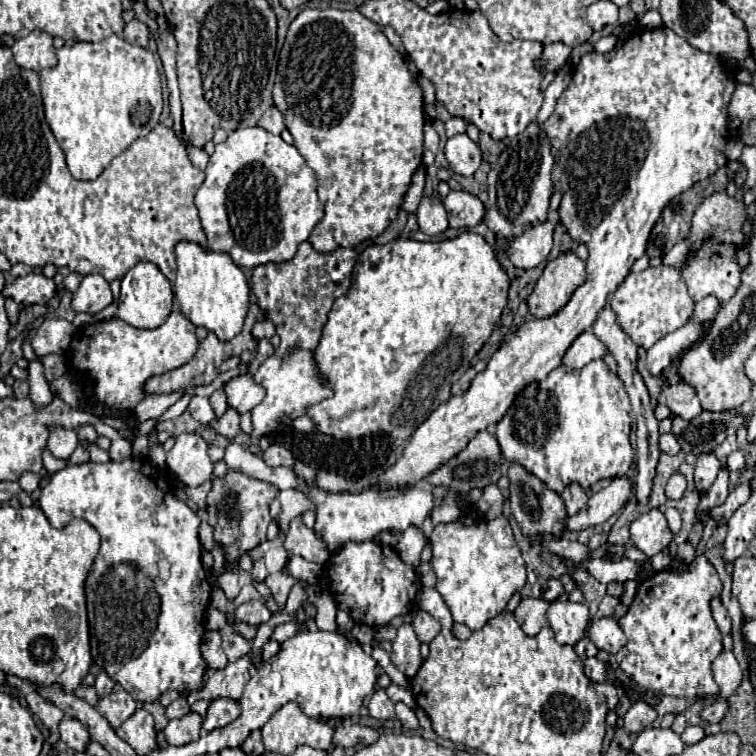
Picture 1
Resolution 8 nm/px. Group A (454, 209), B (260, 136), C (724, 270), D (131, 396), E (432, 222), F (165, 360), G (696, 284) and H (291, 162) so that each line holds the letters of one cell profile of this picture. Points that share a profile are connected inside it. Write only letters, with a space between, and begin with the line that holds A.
A
B H
C G
D F
E

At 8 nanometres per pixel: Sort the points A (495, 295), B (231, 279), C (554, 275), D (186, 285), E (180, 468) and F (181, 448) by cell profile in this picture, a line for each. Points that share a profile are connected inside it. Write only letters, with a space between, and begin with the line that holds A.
A
B D
C
E F

